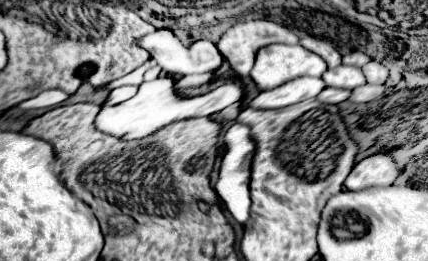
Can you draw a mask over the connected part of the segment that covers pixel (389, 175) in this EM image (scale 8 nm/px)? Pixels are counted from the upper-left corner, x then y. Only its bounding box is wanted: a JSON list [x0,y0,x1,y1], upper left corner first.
[345,153,399,191]

